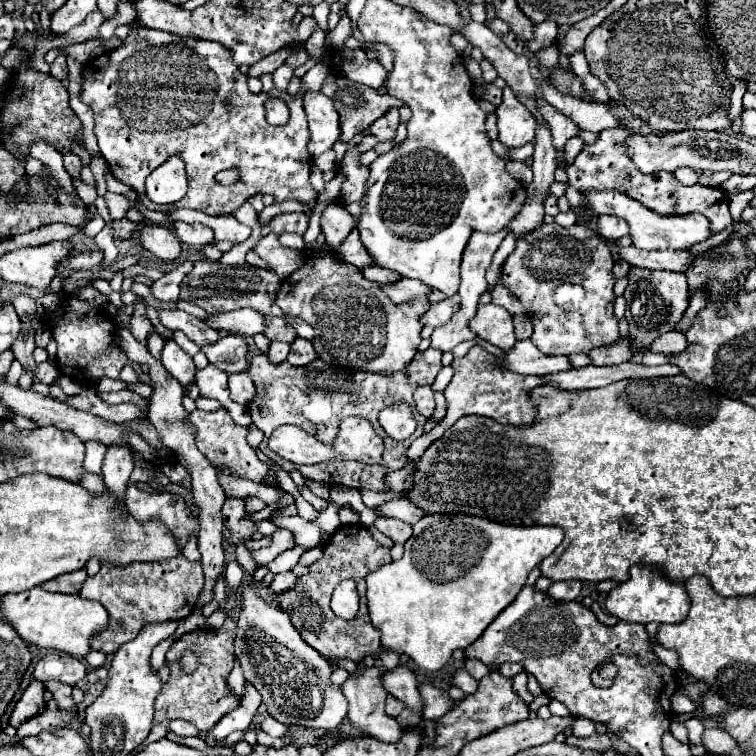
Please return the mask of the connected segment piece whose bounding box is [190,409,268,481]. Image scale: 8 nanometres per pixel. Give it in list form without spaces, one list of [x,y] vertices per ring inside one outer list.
[[[196,409],[194,413],[190,413],[190,421],[198,429],[196,447],[208,457],[208,461],[212,461],[214,467],[226,465],[234,471],[234,475],[240,475],[240,477],[250,479],[250,481],[264,481],[264,477],[268,475],[268,465],[262,463],[256,455],[256,449],[252,449],[248,445],[248,441],[246,441],[248,429],[236,425],[226,409],[218,409],[212,413]]]

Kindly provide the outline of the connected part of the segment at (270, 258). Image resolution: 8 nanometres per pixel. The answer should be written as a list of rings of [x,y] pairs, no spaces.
[[[270,233],[266,237],[262,237],[254,251],[258,253],[260,259],[264,259],[272,271],[278,273],[280,279],[286,279],[288,275],[292,275],[302,263],[304,263],[304,257],[300,251],[296,249],[288,249],[288,247],[282,247],[280,241],[278,241],[278,235],[276,233]]]

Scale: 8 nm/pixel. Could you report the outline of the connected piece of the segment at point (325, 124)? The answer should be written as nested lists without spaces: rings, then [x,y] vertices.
[[[306,93],[304,109],[312,133],[308,151],[312,153],[312,157],[318,157],[320,153],[328,151],[340,137],[338,111],[324,93]]]

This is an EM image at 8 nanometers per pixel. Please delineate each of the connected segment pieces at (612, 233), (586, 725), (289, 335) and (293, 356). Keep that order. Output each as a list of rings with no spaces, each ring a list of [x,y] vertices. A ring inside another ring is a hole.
[[[600,215],[598,217],[598,233],[608,241],[616,241],[616,239],[628,235],[628,223],[616,215]]]
[[[576,717],[576,721],[574,721],[574,725],[572,725],[572,733],[574,735],[578,735],[578,737],[586,737],[586,735],[592,735],[596,731],[596,727],[594,727],[594,723],[592,723],[592,719],[588,719],[588,717]]]
[[[266,317],[266,321],[268,321],[268,329],[264,331],[264,335],[268,339],[292,343],[298,337],[296,331],[286,323],[286,317]]]
[[[298,337],[298,339],[290,345],[288,361],[290,361],[292,365],[308,365],[312,359],[316,359],[316,351],[314,351],[312,343]]]

